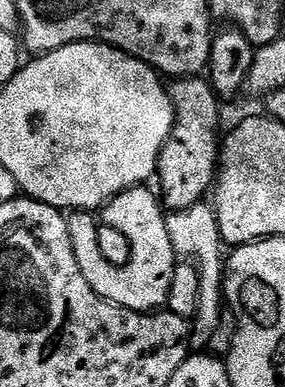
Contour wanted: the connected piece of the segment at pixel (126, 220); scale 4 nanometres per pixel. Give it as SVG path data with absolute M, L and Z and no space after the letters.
M150 187L130 188L114 196L101 209L102 223L111 228L121 230L125 238L129 238L131 261L125 266L113 266L101 254L98 245L99 222L92 213L79 210L67 216L69 238L76 255L77 266L81 266L81 274L85 274L85 282L93 286L93 290L103 300L128 308L134 312L154 312L162 309L169 298L169 286L173 286L173 274L177 257L173 250L173 242L169 242L167 216L160 197L150 192Z

